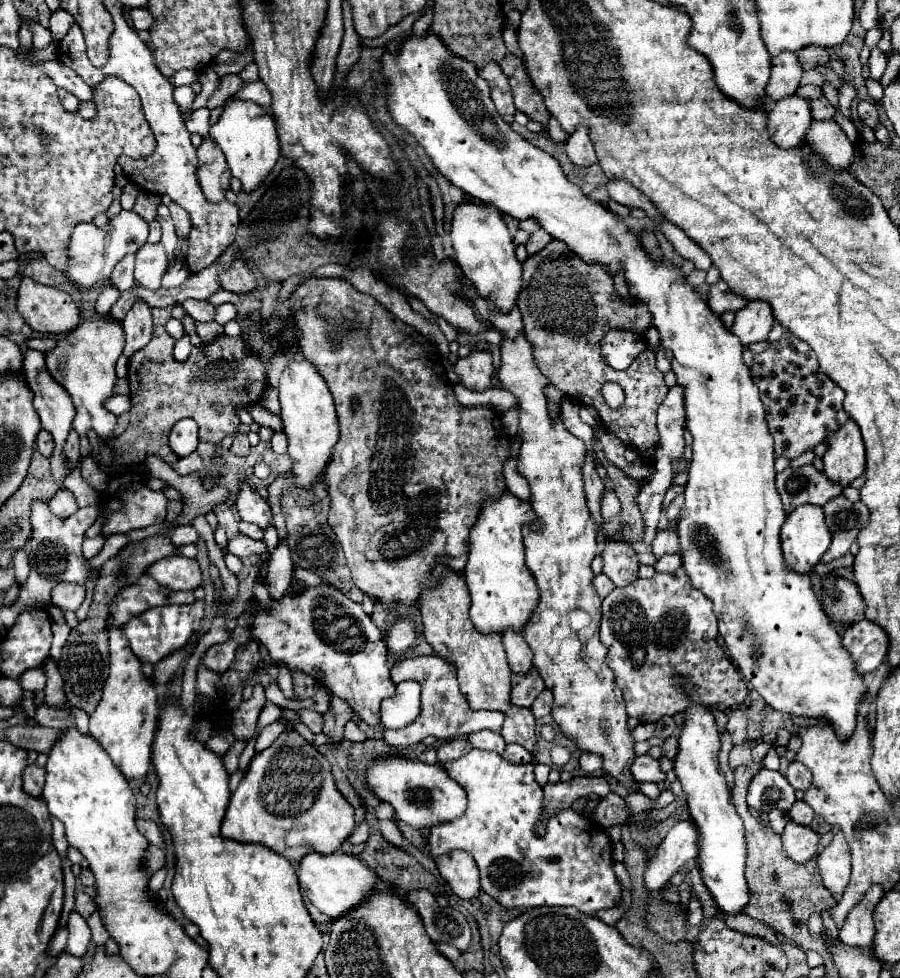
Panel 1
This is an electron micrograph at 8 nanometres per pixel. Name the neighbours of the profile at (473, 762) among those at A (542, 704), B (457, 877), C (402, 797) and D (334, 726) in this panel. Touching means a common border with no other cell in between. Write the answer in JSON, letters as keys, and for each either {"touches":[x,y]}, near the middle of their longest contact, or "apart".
{"A":"apart","B":{"touches":[471,857]},"C":{"touches":[464,792]},"D":"apart"}

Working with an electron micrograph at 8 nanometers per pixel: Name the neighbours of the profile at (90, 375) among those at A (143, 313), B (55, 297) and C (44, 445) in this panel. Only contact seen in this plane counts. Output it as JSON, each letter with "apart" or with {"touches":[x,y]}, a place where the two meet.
{"A":{"touches":[124,338]},"B":{"touches":[72,329]},"C":"apart"}

